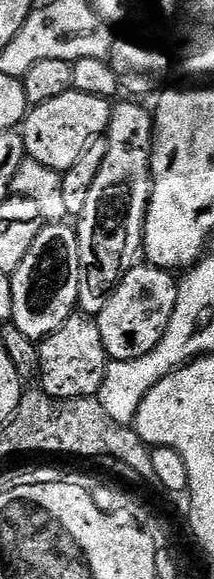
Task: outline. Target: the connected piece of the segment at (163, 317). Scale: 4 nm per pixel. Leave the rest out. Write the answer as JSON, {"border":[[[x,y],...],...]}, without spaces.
{"border":[[[141,262],[121,279],[121,285],[113,291],[113,297],[95,318],[99,334],[103,334],[103,346],[109,360],[136,364],[139,360],[148,359],[160,346],[177,305],[178,281],[169,276],[172,275],[168,271]]]}

